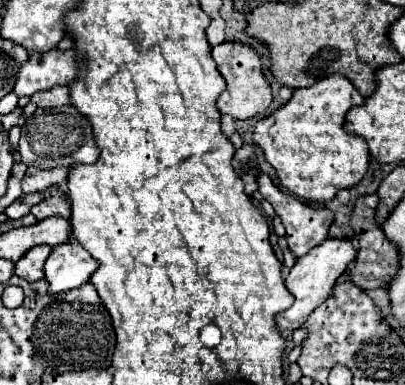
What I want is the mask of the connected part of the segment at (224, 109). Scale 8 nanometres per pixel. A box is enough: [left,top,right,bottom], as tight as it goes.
[212,41,272,119]

